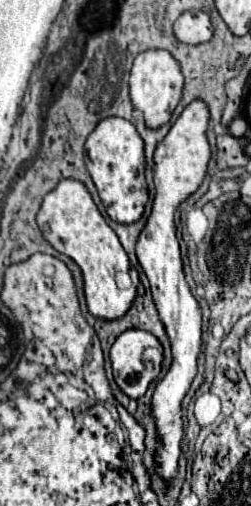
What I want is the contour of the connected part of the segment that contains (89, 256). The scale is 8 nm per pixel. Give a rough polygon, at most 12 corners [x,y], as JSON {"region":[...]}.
{"region":[[61,180],[41,204],[47,242],[73,258],[87,308],[121,318],[137,280],[117,234],[79,180]]}

